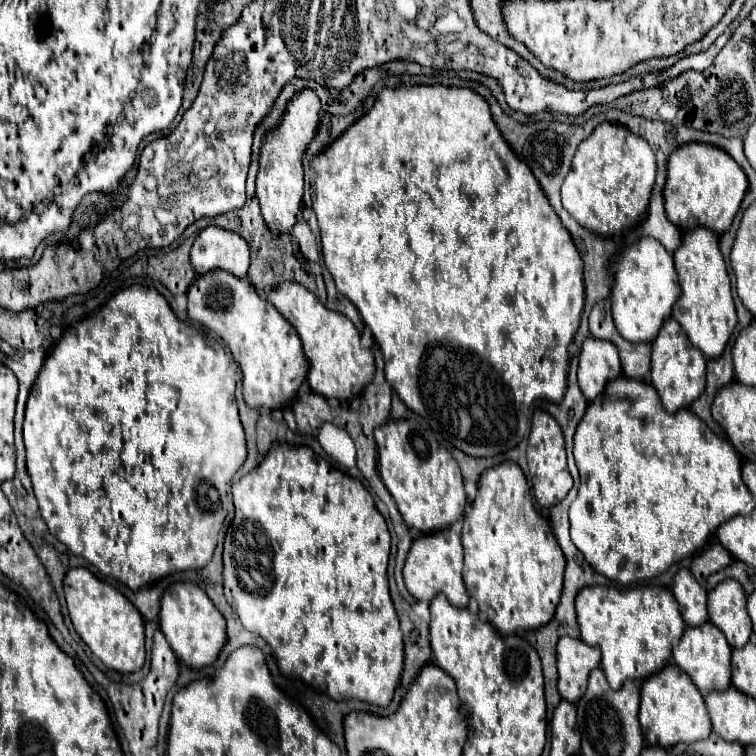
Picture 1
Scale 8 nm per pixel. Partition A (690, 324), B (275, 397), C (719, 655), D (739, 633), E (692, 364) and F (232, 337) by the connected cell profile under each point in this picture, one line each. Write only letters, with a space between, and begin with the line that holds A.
A
B F
C
D
E

